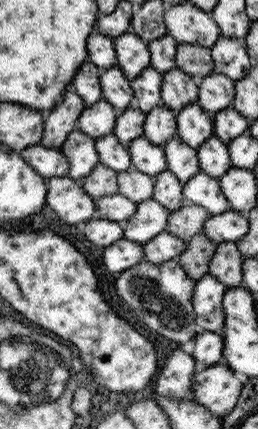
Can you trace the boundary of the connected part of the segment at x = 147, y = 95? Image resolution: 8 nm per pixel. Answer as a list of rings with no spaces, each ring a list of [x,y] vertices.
[[[146,67],[134,80],[129,81],[134,93],[134,107],[148,114],[154,107],[161,105],[161,74],[153,68]]]

